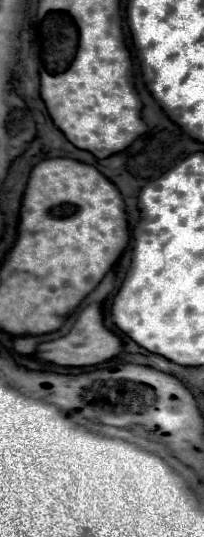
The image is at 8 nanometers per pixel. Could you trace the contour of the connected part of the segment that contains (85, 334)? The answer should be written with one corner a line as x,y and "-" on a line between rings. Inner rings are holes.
89,304
83,312
81,312
81,320
77,320
77,324
73,326
73,330
59,338
59,340
51,340
51,342
43,342
37,348
37,354
41,360
45,362
53,362
59,366
95,366
101,362
111,360
113,356
117,356
121,352
123,344
121,338
113,332
109,332
103,326
103,314
101,314
101,306
99,304

